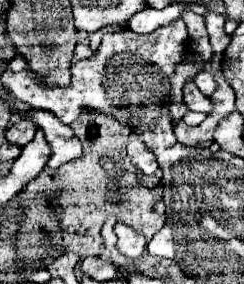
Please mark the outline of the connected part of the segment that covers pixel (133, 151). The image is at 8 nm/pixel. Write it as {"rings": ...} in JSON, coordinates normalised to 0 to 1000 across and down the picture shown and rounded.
{"rings":[[[545,489],[520,511],[520,546],[553,574],[553,588],[570,602],[586,602],[594,616],[627,616],[643,602],[643,560],[627,553],[627,539],[594,518],[594,504],[578,489]]]}

